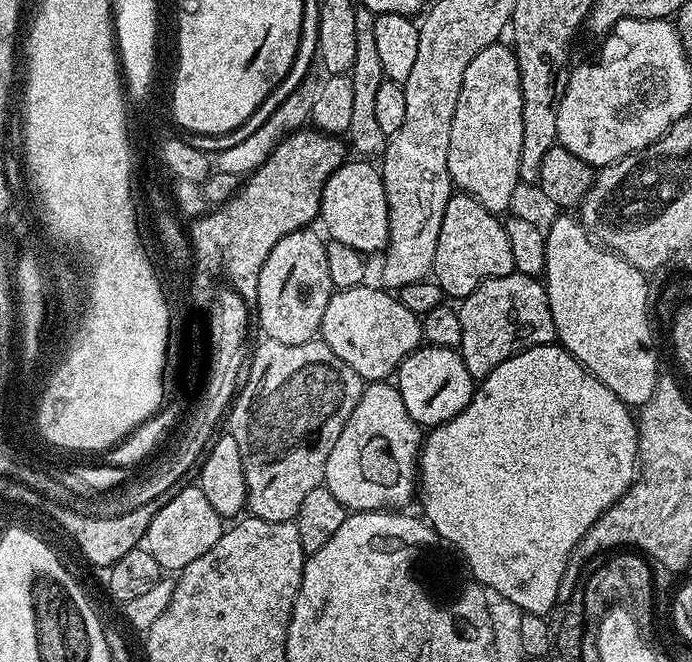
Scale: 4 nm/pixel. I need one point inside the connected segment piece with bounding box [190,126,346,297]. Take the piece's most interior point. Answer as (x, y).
(284, 193)

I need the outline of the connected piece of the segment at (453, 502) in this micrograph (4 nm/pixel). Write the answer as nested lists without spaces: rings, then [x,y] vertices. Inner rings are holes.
[[[559,343],[543,344],[527,348],[525,352],[506,358],[488,376],[475,385],[472,401],[454,418],[444,424],[435,425],[432,432],[423,437],[418,461],[418,496],[424,499],[424,512],[429,524],[439,536],[448,541],[472,571],[472,577],[483,584],[485,589],[497,592],[504,600],[509,600],[519,611],[534,616],[544,616],[551,608],[557,607],[558,586],[566,570],[566,562],[578,546],[578,542],[594,526],[598,519],[620,495],[632,487],[638,475],[640,442],[638,424],[630,413],[629,405],[623,404],[612,391],[597,377],[592,376]]]

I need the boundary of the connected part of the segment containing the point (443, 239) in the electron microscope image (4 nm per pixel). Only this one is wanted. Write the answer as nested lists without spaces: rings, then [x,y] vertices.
[[[457,191],[446,202],[446,214],[442,214],[442,230],[438,234],[431,270],[443,295],[448,298],[469,296],[484,280],[509,276],[512,271],[514,254],[510,254],[510,242],[501,217],[486,210],[486,206],[479,204],[472,196]]]

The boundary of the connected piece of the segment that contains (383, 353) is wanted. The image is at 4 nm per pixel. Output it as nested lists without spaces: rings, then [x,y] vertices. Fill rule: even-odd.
[[[342,288],[334,291],[322,316],[319,339],[365,382],[384,382],[409,354],[421,347],[421,317],[400,303],[399,295],[380,288]]]

